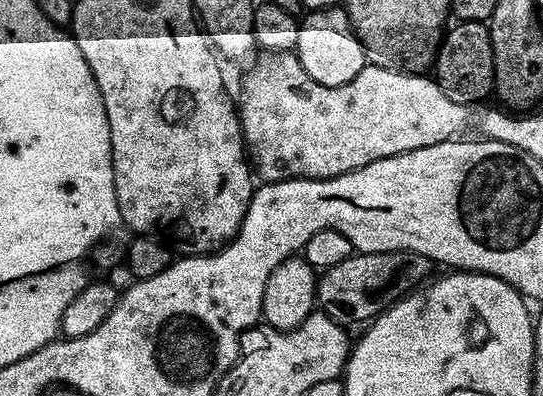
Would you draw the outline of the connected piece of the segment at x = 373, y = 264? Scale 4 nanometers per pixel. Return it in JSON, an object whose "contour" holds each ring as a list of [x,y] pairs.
{"contour":[[[386,251],[383,255],[353,253],[346,261],[327,268],[319,276],[318,303],[323,314],[345,325],[351,324],[351,319],[371,321],[393,302],[394,297],[407,292],[411,283],[423,284],[433,274],[432,270],[432,260],[421,255],[409,258],[402,251]]]}

